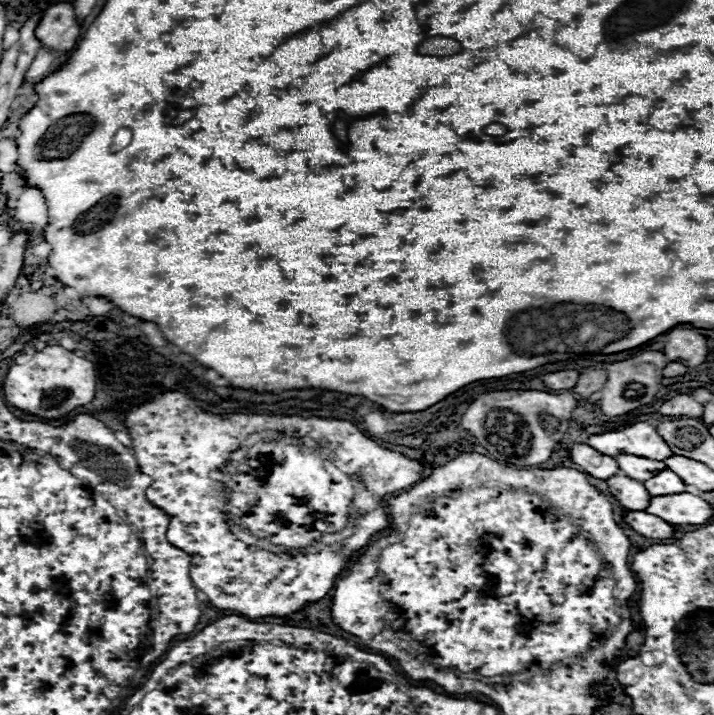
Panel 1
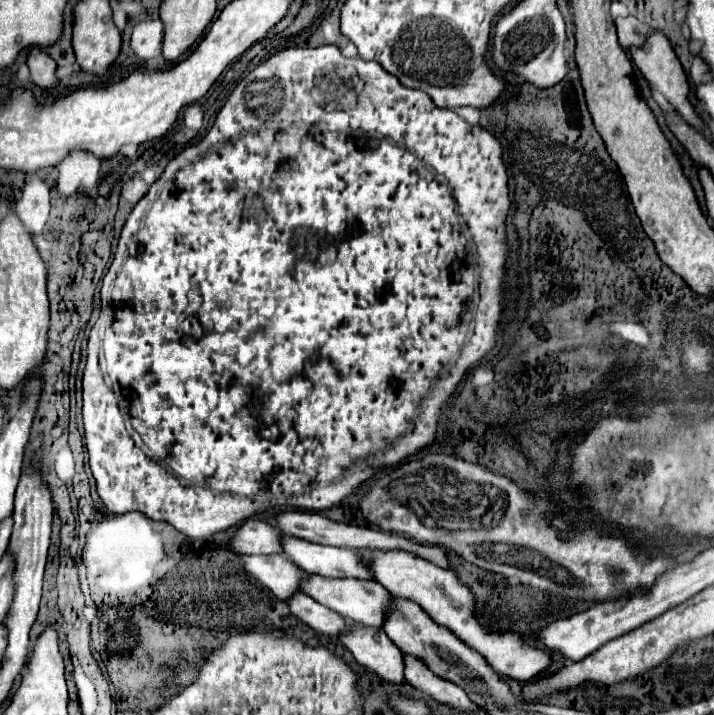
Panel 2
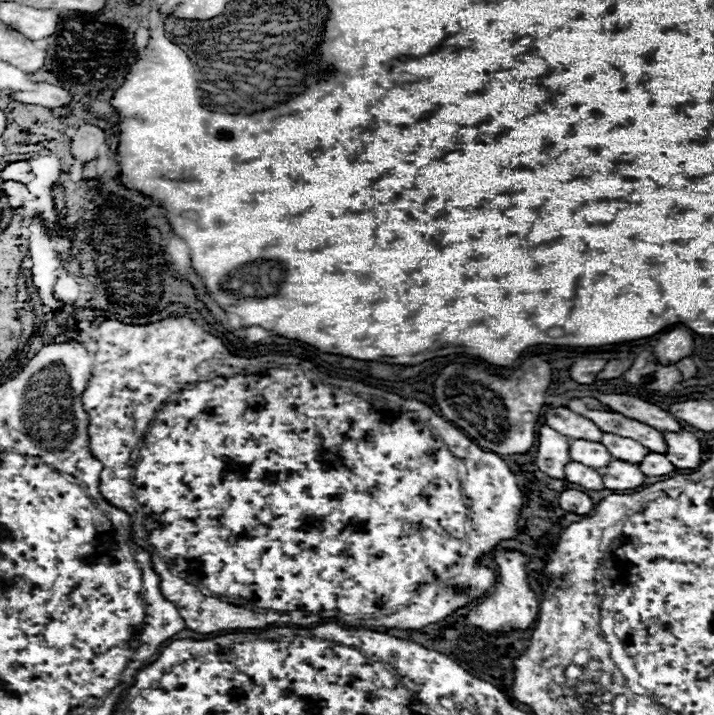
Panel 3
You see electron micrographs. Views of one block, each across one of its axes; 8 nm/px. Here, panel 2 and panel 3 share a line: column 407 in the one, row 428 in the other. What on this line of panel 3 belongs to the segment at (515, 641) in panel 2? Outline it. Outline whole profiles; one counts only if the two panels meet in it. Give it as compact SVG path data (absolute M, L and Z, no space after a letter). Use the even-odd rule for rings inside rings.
M564 406L550 408L544 414L544 424L548 424L552 430L560 432L562 436L568 436L570 440L584 438L584 440L600 442L600 436L602 436L602 430L596 428L596 424L592 424L592 420L588 420Z

